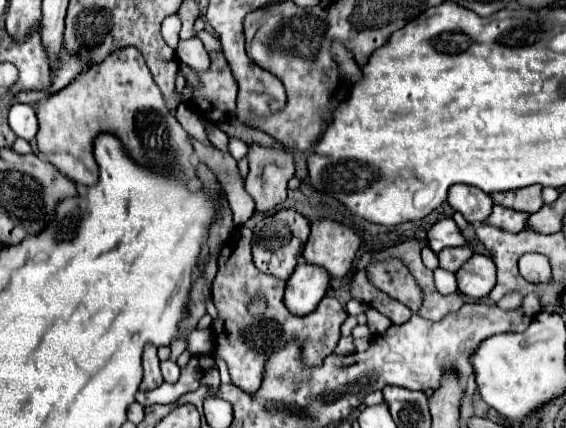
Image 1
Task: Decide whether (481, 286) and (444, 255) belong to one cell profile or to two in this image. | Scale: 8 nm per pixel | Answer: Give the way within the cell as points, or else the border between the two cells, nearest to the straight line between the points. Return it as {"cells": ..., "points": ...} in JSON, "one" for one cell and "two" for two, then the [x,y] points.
{"cells":"two","points":[[456,273],[476,251]]}

